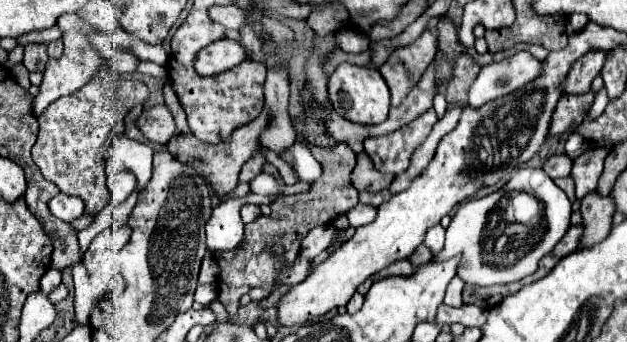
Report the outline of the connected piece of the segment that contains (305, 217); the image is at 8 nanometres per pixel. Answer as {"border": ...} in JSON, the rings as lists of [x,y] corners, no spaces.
{"border":[[[339,143],[333,151],[321,151],[321,147],[311,147],[315,157],[319,161],[325,161],[325,173],[321,179],[315,181],[311,193],[299,193],[289,195],[271,205],[269,217],[259,217],[255,223],[245,225],[245,237],[233,251],[225,253],[213,253],[215,261],[219,265],[219,301],[225,305],[227,313],[233,317],[239,309],[239,299],[251,289],[251,287],[265,287],[269,289],[273,285],[275,277],[275,263],[271,255],[267,253],[267,245],[281,245],[285,247],[285,259],[291,263],[299,255],[299,243],[303,241],[303,235],[311,231],[311,227],[331,223],[335,217],[347,213],[351,207],[359,203],[359,193],[351,185],[349,175],[355,167],[355,153],[345,145]]]}

